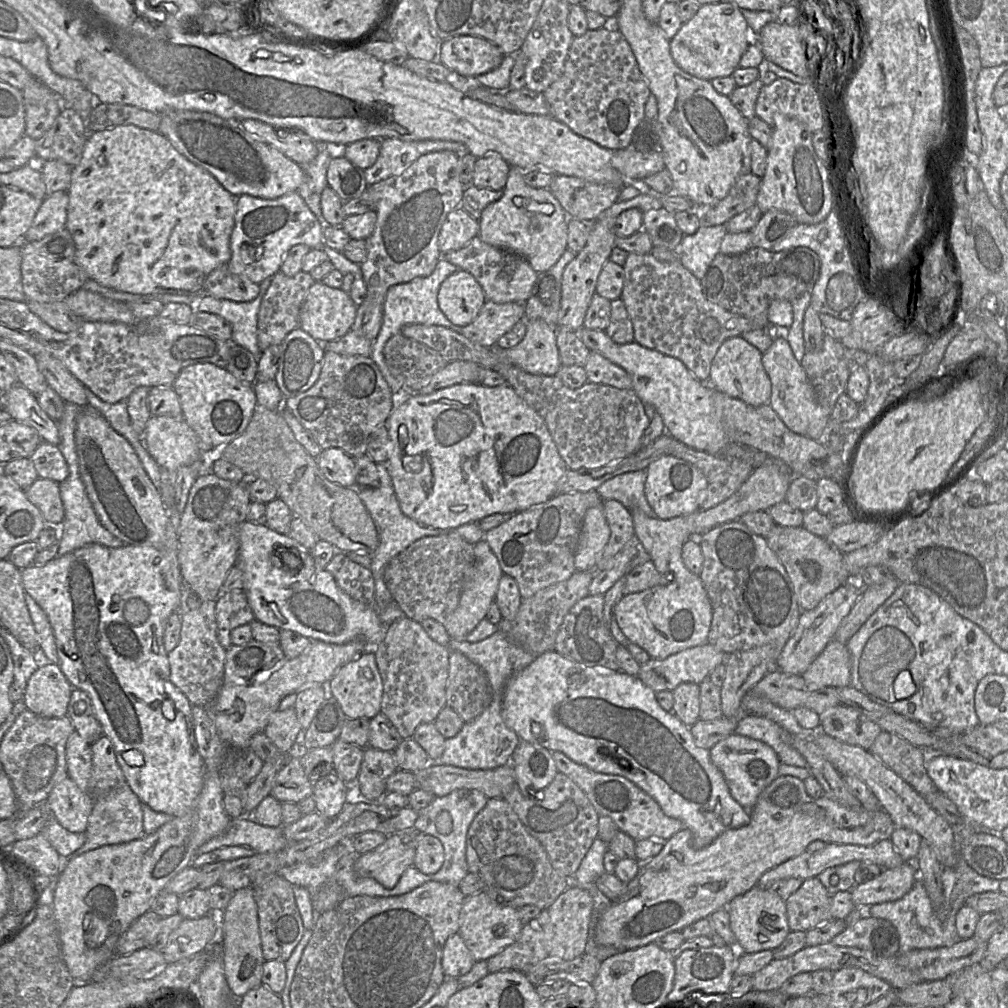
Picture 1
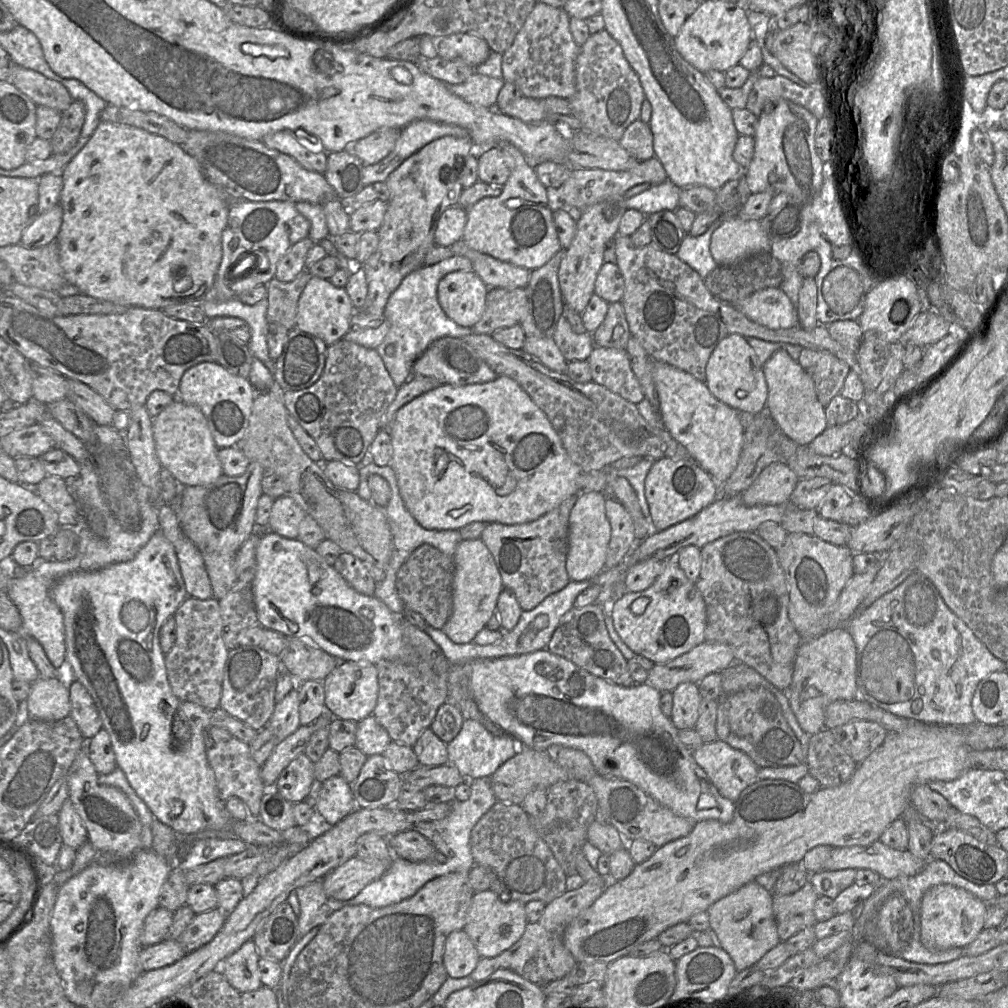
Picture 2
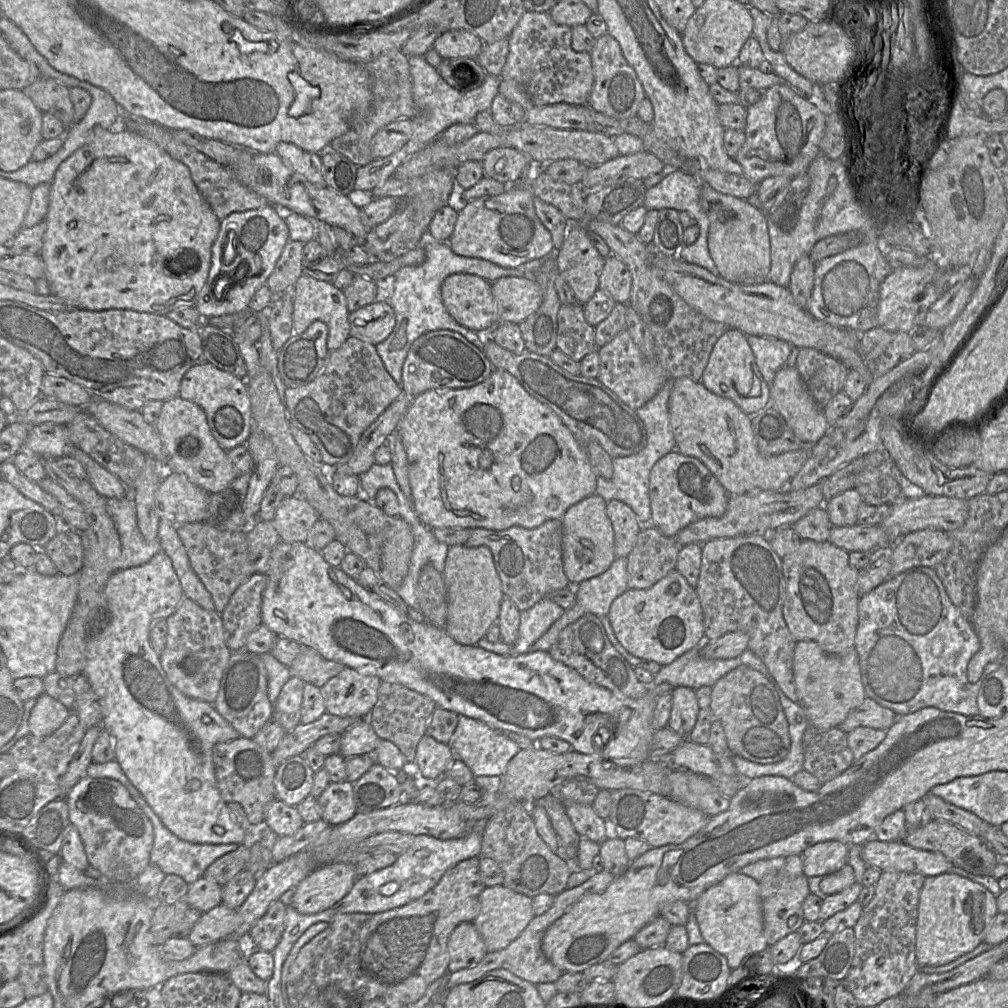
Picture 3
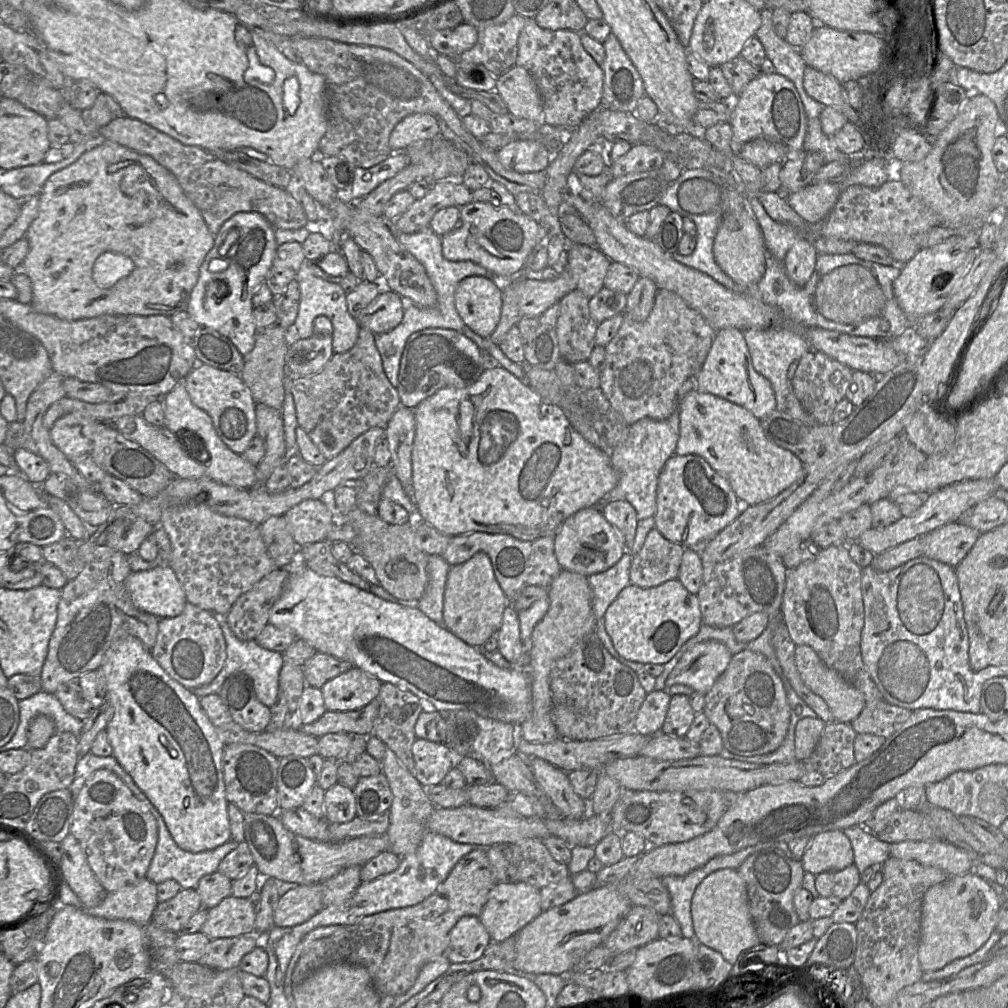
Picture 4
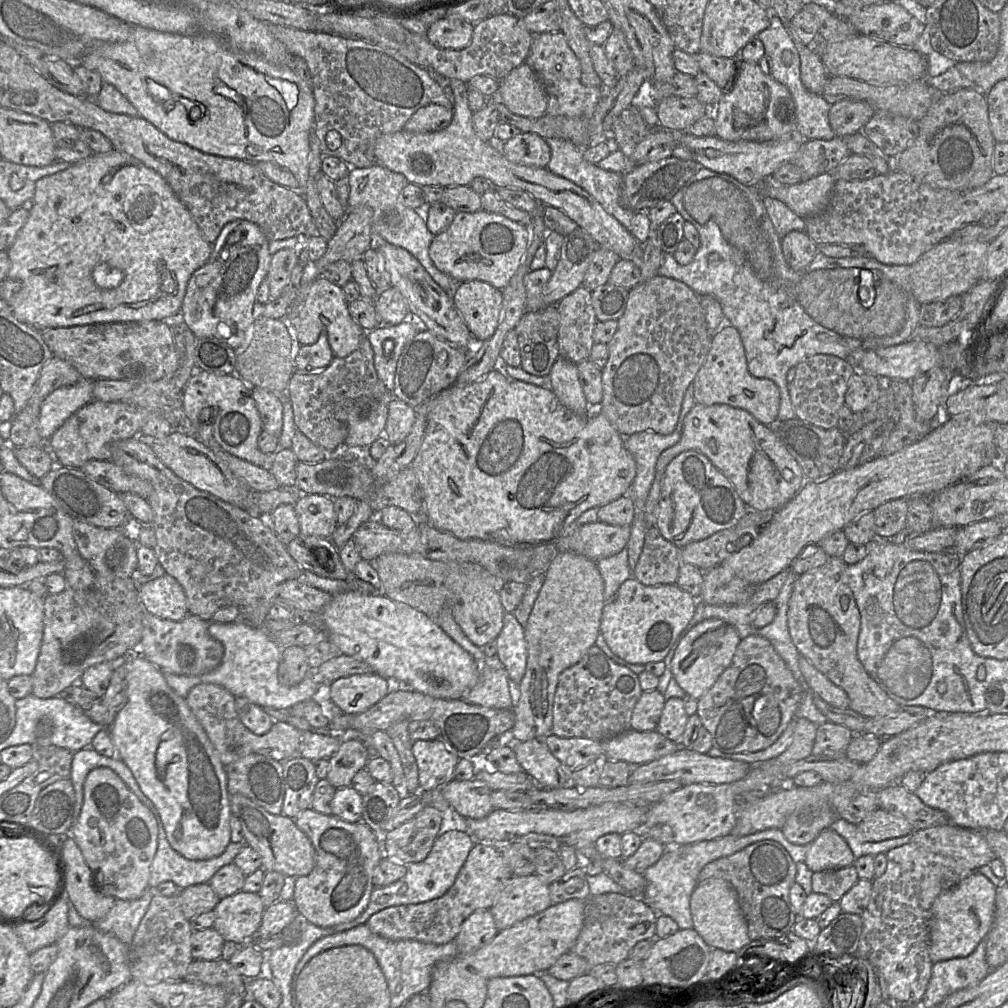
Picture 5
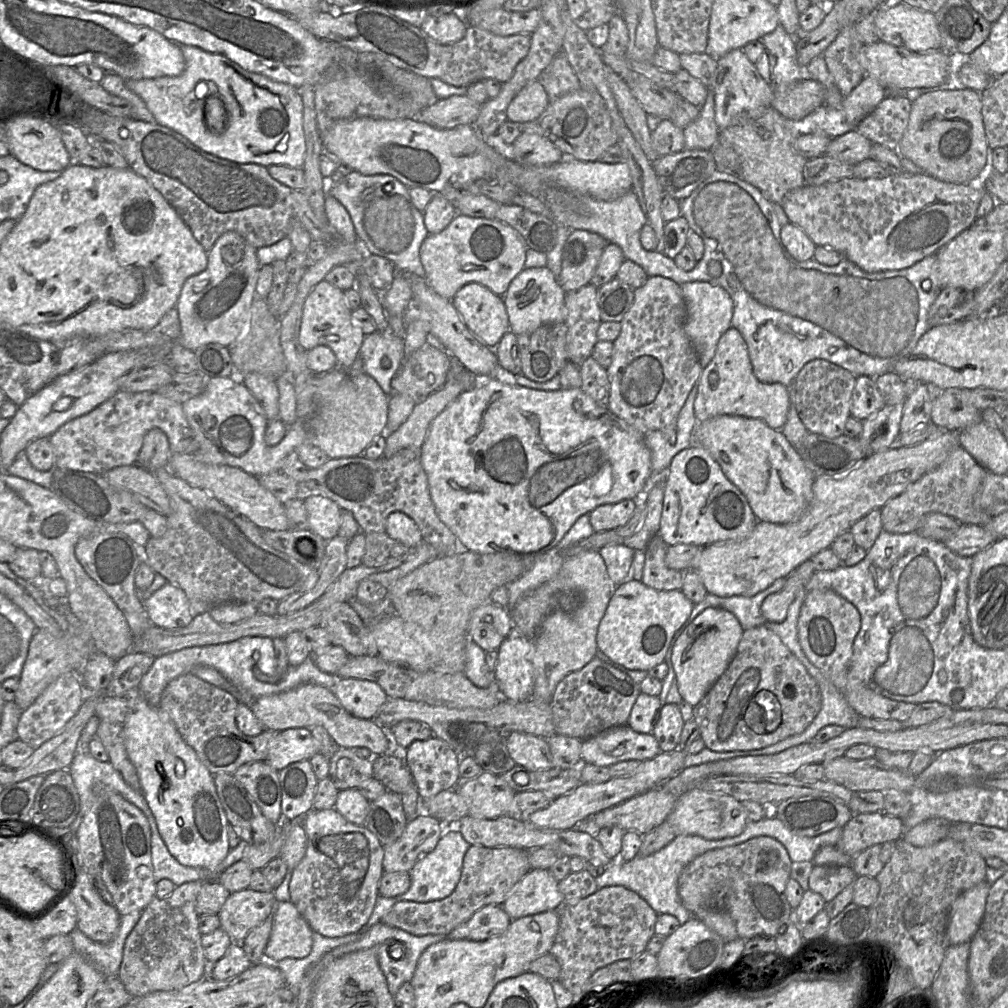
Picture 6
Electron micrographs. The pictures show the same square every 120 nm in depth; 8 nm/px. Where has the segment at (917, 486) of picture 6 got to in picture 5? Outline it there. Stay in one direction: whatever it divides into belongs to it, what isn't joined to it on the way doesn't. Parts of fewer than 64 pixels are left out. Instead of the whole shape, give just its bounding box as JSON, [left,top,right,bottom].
[873,499,909,538]

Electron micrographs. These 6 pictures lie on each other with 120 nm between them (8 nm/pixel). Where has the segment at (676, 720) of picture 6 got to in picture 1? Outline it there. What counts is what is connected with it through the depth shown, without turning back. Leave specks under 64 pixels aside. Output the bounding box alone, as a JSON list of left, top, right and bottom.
[672,682,700,727]

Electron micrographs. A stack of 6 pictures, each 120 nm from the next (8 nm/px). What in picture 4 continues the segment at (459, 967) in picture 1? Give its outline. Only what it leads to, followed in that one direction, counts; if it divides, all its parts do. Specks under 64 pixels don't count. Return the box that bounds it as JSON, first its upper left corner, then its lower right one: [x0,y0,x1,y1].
[445,916,491,963]

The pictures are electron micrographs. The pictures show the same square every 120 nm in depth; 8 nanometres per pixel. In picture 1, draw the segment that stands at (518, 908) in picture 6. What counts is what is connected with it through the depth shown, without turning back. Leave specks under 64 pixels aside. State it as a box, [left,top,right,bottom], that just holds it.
[458,892,522,961]

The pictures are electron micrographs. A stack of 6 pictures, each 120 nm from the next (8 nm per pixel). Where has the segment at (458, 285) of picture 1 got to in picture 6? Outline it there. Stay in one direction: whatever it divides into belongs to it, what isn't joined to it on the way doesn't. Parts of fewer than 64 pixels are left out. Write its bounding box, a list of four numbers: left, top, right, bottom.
[452,284,510,348]

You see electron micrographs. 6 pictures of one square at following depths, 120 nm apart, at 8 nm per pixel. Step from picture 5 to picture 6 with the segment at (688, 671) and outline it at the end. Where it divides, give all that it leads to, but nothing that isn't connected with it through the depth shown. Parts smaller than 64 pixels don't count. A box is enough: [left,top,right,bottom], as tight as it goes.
[672,607,743,705]

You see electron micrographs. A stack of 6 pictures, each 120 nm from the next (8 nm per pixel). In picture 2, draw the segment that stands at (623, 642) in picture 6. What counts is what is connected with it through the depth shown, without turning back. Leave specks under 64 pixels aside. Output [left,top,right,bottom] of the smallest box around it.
[605,555,705,664]

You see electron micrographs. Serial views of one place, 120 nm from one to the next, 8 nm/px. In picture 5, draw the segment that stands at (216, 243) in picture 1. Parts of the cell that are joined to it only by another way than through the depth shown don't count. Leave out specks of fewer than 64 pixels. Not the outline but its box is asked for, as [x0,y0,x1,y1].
[7,149,212,330]

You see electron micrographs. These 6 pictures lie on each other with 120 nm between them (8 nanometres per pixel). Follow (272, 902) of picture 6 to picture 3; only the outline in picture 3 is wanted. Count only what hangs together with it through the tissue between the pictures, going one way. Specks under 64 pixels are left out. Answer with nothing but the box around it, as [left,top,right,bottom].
[188,903,239,948]

